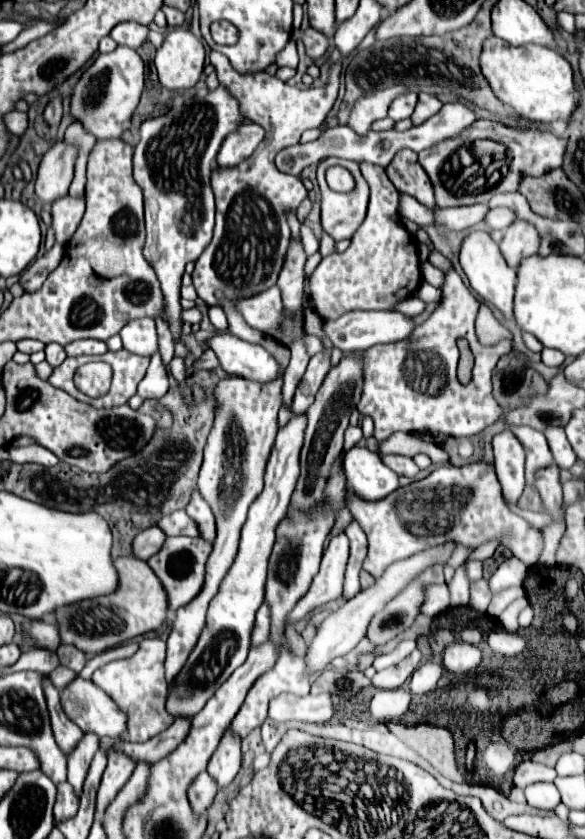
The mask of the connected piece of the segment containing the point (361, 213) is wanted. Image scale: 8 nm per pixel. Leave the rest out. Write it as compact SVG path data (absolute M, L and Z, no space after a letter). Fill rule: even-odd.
M326 158L318 164L316 178L320 184L320 194L322 194L322 226L326 232L336 240L348 240L354 236L354 232L360 228L366 216L366 206L368 206L368 186L366 180L360 174L360 168L356 162L350 160L340 160L340 158ZM340 164L348 168L356 180L356 188L348 194L336 194L328 188L324 180L324 172L328 166Z

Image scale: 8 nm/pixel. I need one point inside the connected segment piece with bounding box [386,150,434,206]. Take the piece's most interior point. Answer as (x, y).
(405, 173)

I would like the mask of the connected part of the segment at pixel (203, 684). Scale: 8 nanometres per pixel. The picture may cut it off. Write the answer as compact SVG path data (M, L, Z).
M306 416L292 418L282 430L278 430L276 444L272 448L272 454L266 464L264 474L264 490L254 500L254 504L248 510L248 520L242 526L240 536L240 550L238 556L228 570L220 592L212 598L208 616L206 616L206 628L202 630L194 650L190 652L186 664L176 674L176 678L168 686L166 696L166 712L172 718L186 718L192 720L206 702L214 696L214 692L230 678L234 668L244 664L248 650L250 650L250 636L254 628L254 614L264 602L264 582L266 582L266 568L268 558L274 546L274 536L278 524L286 518L286 508L290 502L290 494L296 486L298 478L298 454L302 448L302 434L306 428Z

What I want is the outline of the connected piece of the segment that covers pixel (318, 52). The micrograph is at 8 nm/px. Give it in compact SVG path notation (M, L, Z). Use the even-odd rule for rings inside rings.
M314 28L298 32L298 38L302 38L308 56L312 56L314 60L318 60L328 50L328 46L330 46L330 38L326 34L314 30Z

